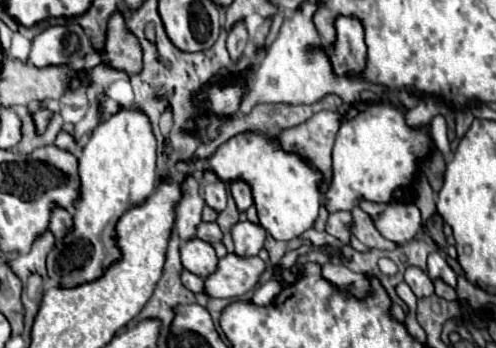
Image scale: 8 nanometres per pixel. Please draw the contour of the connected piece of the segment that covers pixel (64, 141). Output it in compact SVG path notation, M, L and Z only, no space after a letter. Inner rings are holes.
M60 131L54 143L56 143L58 147L62 147L62 149L68 149L70 153L74 153L74 151L76 151L76 143L74 143L72 135L70 135L70 133L66 133L66 131Z

